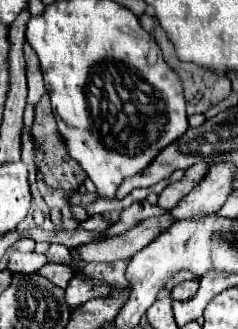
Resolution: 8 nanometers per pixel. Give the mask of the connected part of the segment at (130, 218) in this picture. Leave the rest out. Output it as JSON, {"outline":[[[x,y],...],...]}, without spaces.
{"outline":[[[147,199],[137,201],[137,203],[133,203],[129,209],[123,211],[121,219],[119,219],[113,227],[109,227],[109,229],[105,231],[105,237],[121,235],[121,233],[129,231],[131,227],[135,227],[137,223],[141,223],[141,221],[145,221],[145,219],[149,219],[149,217],[161,217],[163,213],[165,213],[163,207],[159,207],[159,205],[151,205]]]}

